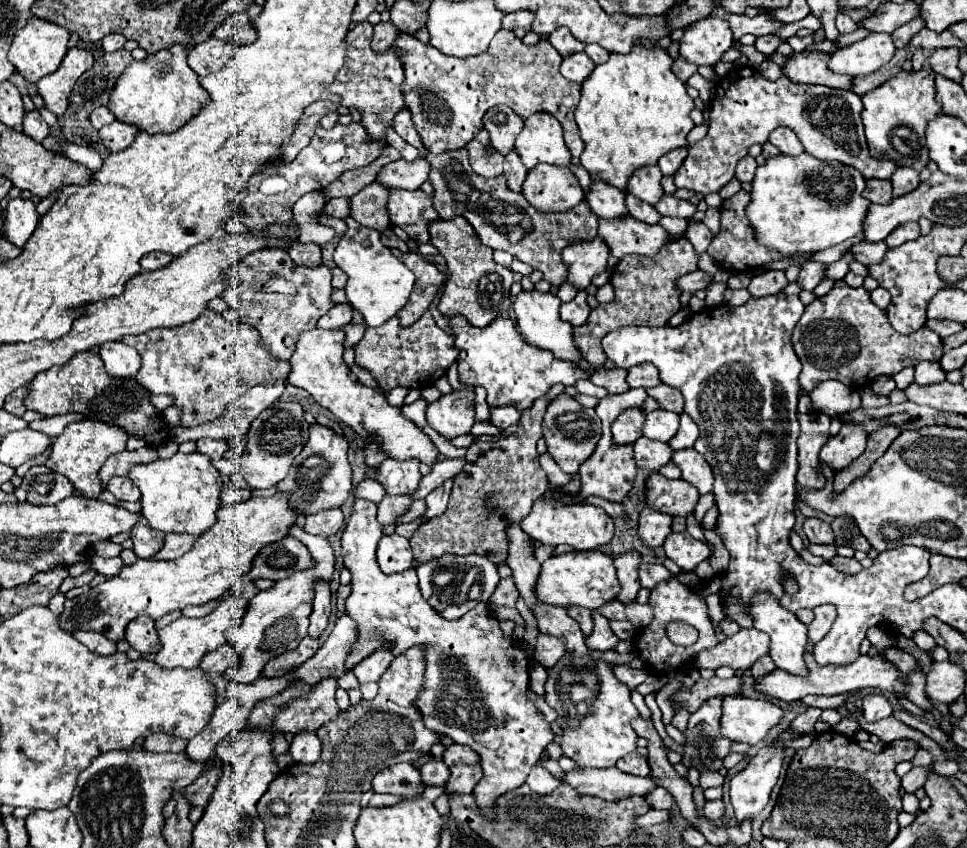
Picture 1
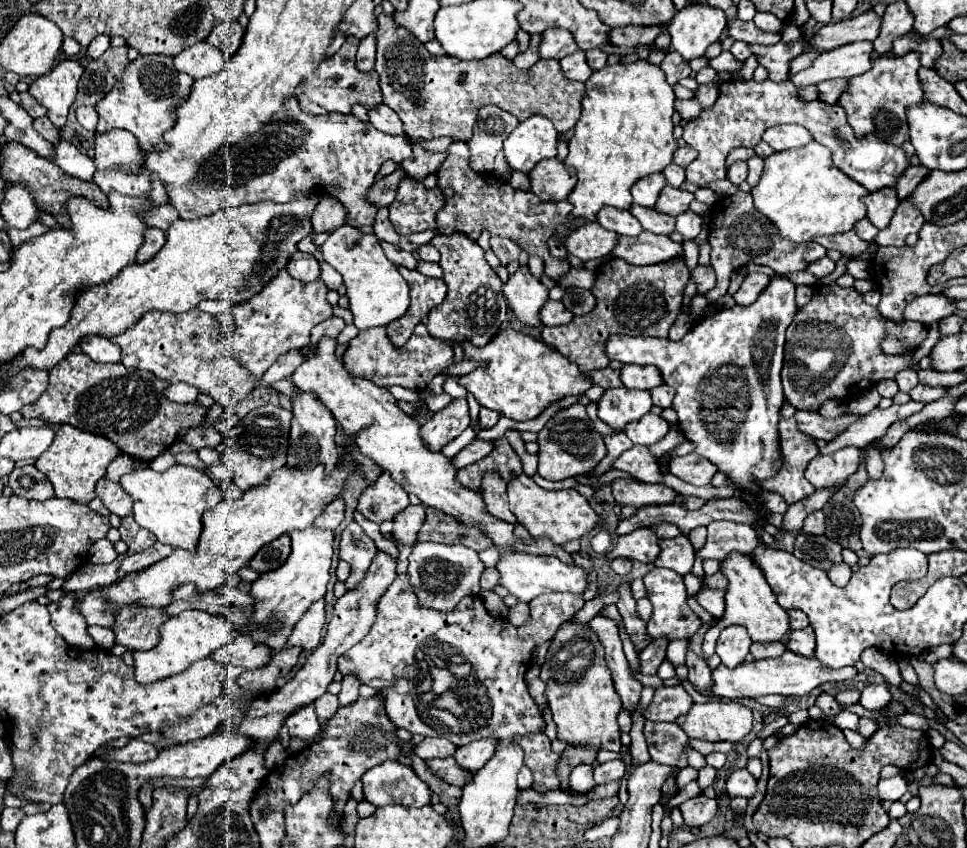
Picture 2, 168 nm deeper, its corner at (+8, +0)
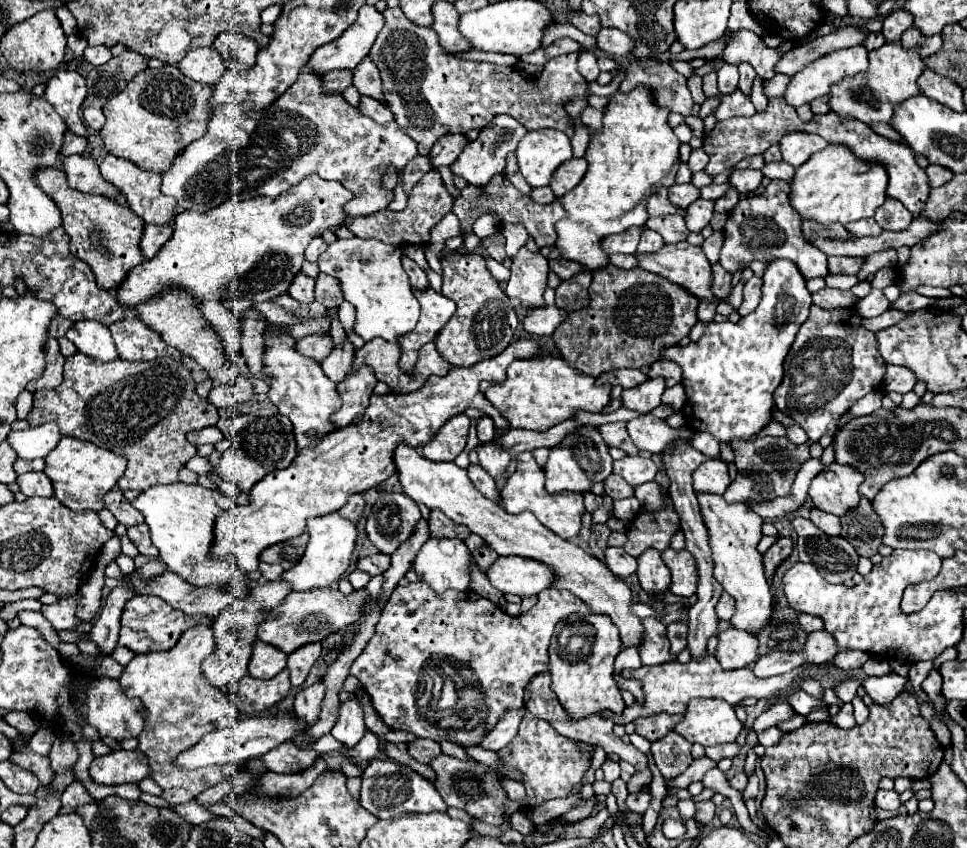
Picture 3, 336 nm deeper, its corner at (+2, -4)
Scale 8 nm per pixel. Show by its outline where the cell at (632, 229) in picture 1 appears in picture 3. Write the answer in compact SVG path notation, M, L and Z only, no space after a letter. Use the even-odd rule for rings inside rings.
M686 241L682 243L674 243L674 245L664 245L658 253L648 253L648 255L640 255L636 253L640 259L640 267L666 277L668 281L684 287L688 293L692 293L698 301L708 301L708 303L718 303L718 297L714 297L710 285L712 285L712 269L710 263L702 251L702 247L694 247Z

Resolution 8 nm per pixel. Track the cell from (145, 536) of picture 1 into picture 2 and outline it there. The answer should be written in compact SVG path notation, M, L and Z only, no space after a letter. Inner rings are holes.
M132 515L124 517L122 519L122 525L118 529L120 529L122 541L128 545L128 551L144 551L144 549L148 549L148 547L152 547L156 543L156 537L150 531L142 529L132 519Z

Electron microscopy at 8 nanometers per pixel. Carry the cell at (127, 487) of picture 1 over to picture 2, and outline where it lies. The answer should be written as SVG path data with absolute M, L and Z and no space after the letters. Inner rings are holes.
M102 477L96 483L96 495L110 509L110 513L116 513L118 517L128 517L132 513L132 497L118 483Z

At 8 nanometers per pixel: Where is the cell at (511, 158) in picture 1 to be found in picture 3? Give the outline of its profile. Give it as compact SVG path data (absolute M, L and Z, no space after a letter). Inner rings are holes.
M536 187L536 189L532 189L530 197L532 197L536 203L542 203L542 205L548 205L548 203L556 201L556 195L552 193L550 187Z

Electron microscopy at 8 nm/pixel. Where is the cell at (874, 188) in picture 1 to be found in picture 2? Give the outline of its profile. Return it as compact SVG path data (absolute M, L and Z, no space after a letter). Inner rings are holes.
M884 187L880 191L872 191L864 197L864 205L868 207L868 219L872 225L876 225L878 229L884 229L896 207L898 207L898 195L892 187Z

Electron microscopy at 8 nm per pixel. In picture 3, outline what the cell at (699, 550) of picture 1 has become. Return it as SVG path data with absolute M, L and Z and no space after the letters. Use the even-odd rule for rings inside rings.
M666 549L662 553L662 561L672 573L672 585L670 593L678 597L692 597L696 591L696 563L694 557L684 549L684 551L674 551Z

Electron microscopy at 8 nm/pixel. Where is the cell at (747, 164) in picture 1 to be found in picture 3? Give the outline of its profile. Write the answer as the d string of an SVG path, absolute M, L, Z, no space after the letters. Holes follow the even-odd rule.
M734 169L734 173L730 175L730 185L734 185L738 189L738 193L750 193L754 191L760 181L762 181L762 171L754 171L754 169Z

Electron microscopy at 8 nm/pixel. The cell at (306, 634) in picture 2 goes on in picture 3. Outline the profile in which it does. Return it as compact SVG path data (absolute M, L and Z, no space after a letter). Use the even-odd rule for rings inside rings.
M310 643L288 655L288 671L290 671L292 687L300 687L306 681L310 669L320 657L320 651L322 647L318 643Z

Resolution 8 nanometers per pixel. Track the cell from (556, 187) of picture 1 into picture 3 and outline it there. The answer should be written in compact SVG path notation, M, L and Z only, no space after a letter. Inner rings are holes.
M570 159L564 163L564 167L558 167L558 171L554 173L554 183L550 183L556 197L562 197L566 191L574 189L582 181L586 171L588 171L586 159Z

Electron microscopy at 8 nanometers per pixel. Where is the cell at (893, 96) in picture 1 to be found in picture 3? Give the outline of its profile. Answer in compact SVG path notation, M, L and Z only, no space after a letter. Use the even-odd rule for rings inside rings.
M890 41L890 43L884 43L880 49L868 51L868 61L870 61L870 65L868 65L868 69L864 73L858 73L854 77L842 79L840 83L836 83L832 87L828 105L840 117L848 117L850 115L850 117L860 119L864 123L868 123L868 121L890 123L896 103L920 93L920 87L918 87L916 81L922 75L922 71L926 69L926 65L924 65L924 61L918 55L918 47L904 49L900 45L900 41ZM864 89L868 89L872 93L872 97L868 101L860 101L858 99L858 93L864 91Z

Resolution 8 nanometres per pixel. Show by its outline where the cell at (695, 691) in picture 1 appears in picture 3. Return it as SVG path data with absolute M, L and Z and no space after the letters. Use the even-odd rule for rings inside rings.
M666 713L638 717L638 719L634 719L634 729L638 735L642 735L650 743L654 743L654 741L662 739L664 735L668 735L674 729L674 723L678 723L680 719L682 719L682 715L666 715Z

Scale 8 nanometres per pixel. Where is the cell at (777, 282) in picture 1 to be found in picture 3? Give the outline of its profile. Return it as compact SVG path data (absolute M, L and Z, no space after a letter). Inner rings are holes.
M754 275L754 277L752 277L750 281L746 281L746 285L744 285L744 301L742 301L738 313L740 313L742 317L748 315L748 313L752 313L752 311L758 307L760 299L762 299L762 279Z

